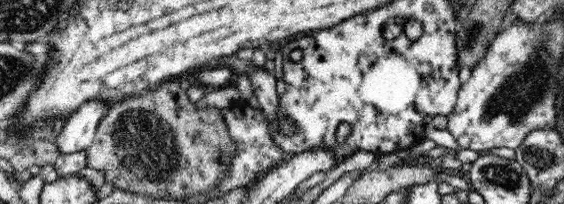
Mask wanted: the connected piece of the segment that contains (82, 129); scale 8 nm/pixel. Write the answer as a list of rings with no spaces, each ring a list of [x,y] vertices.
[[[92,99],[75,110],[65,121],[60,136],[54,140],[62,154],[82,152],[90,148],[100,120],[109,107],[100,99]]]

